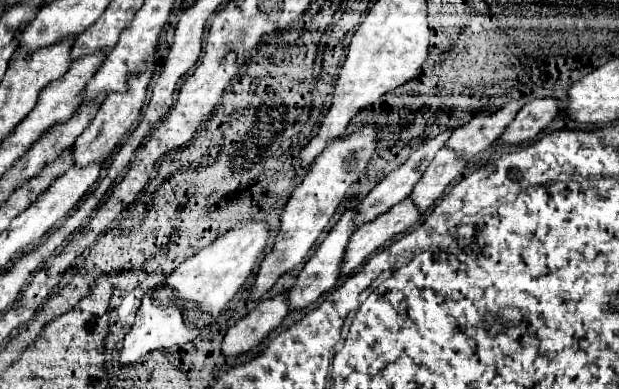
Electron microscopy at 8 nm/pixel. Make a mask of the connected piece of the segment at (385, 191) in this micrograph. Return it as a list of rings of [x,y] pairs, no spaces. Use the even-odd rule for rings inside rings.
[[[451,129],[445,133],[439,133],[429,143],[421,145],[403,165],[399,165],[395,171],[391,171],[381,183],[377,183],[371,193],[359,203],[357,215],[355,215],[355,227],[361,227],[375,217],[387,213],[393,205],[397,205],[401,199],[405,199],[411,189],[415,187],[417,179],[425,173],[425,167],[433,161],[433,155],[443,147],[443,143],[449,139]]]

